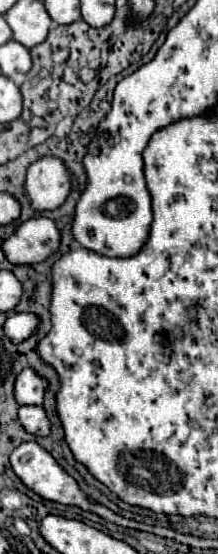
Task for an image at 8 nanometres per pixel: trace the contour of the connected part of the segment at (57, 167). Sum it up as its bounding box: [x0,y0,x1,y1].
[25,156,69,212]

